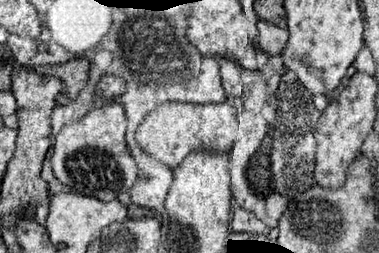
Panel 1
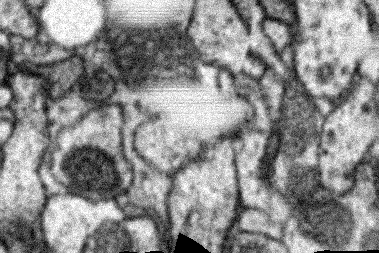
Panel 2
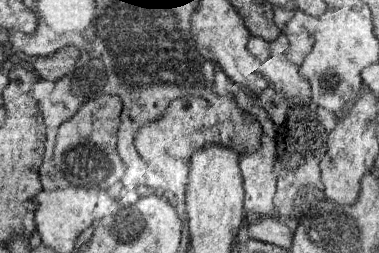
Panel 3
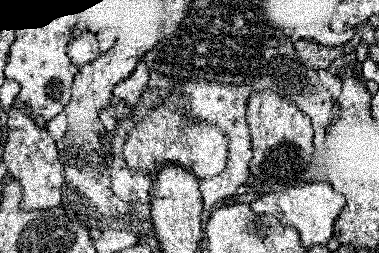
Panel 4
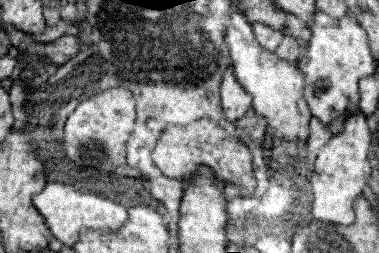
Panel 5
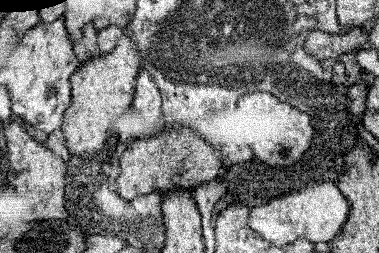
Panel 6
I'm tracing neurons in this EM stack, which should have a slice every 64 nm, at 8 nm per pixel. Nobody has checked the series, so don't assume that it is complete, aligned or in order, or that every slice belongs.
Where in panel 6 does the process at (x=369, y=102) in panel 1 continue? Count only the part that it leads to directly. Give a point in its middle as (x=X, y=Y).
(x=37, y=175)

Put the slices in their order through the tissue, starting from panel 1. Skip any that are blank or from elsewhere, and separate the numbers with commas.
1, 2, 3, 4, 5, 6

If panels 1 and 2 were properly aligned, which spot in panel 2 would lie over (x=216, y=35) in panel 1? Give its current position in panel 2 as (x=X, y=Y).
(x=211, y=35)

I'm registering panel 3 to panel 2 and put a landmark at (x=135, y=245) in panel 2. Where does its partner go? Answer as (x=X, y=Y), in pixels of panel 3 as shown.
(x=148, y=223)

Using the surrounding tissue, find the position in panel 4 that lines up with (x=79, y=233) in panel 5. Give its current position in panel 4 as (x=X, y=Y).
(x=301, y=233)

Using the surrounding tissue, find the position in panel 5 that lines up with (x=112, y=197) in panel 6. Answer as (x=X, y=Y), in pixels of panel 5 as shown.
(x=268, y=197)

